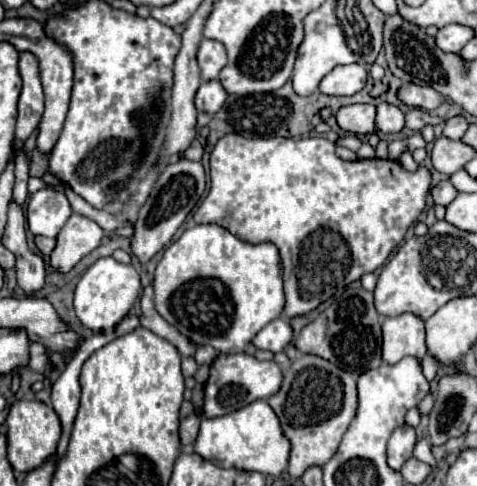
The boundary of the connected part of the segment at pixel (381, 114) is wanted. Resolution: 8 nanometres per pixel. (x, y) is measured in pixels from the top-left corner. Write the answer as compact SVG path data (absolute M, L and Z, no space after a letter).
M380 103L378 105L378 115L376 115L376 127L382 135L394 135L404 129L404 113L400 107L390 105L390 103Z

